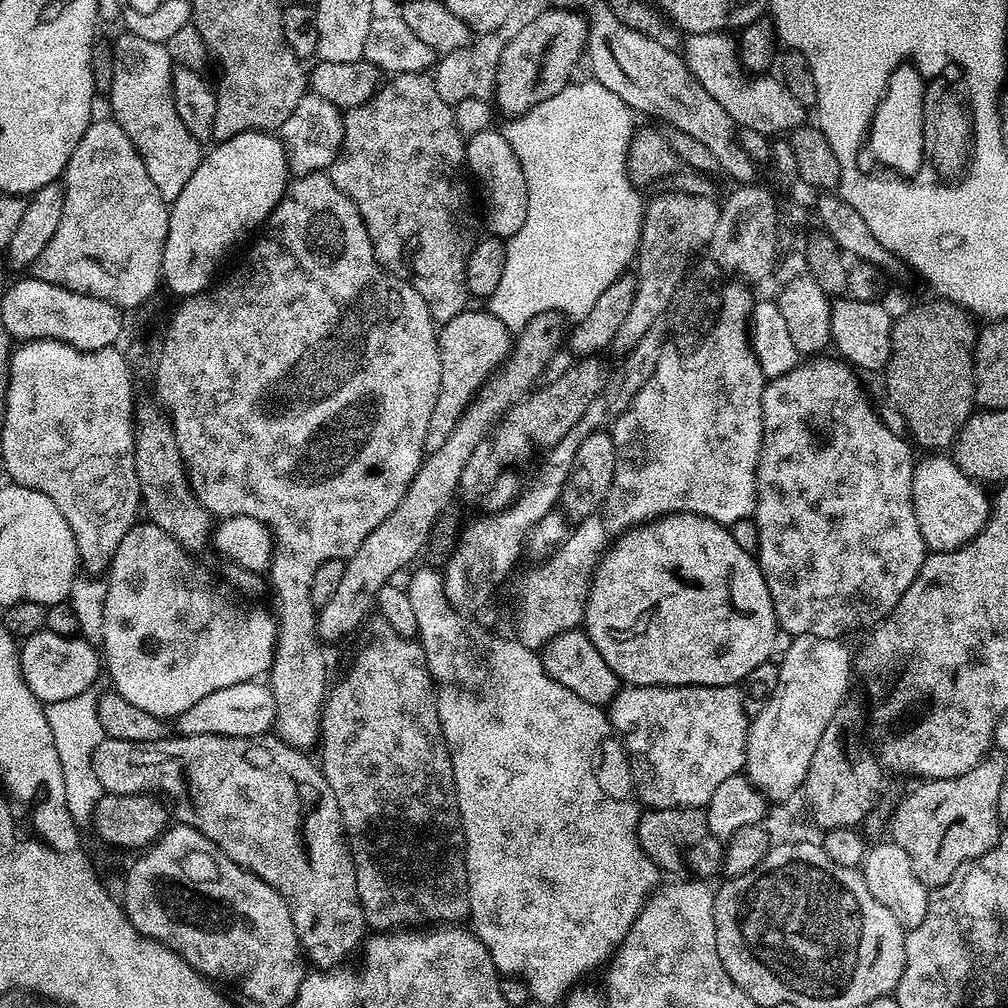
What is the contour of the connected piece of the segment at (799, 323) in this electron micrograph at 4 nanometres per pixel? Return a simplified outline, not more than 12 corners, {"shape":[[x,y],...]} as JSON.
{"shape":[[803,251],[775,265],[774,301],[799,355],[832,344],[832,300]]}

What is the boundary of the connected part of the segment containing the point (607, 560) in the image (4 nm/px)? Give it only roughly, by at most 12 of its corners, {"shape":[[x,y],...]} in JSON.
{"shape":[[671,512],[600,557],[582,631],[628,686],[726,686],[778,637],[757,557]]}

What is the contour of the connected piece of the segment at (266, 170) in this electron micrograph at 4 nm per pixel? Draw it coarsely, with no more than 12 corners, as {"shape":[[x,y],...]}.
{"shape":[[250,131],[203,155],[170,204],[162,284],[213,283],[290,183],[284,144]]}

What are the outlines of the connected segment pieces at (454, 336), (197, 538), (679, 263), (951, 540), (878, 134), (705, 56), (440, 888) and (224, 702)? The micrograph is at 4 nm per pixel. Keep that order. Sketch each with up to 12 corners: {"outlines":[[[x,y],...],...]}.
{"outlines":[[[490,311],[438,332],[442,386],[425,453],[438,450],[512,350]],[[155,403],[135,409],[142,512],[193,554],[214,517]],[[675,190],[647,201],[634,302],[612,348],[630,352],[673,307],[721,207]],[[951,457],[913,467],[925,545],[950,552],[984,528],[991,499]],[[892,71],[869,128],[877,163],[920,164],[924,77]],[[727,31],[683,37],[684,64],[741,129],[772,138],[809,109],[740,64]],[[372,640],[320,714],[376,930],[469,919],[419,642]],[[259,679],[214,690],[175,717],[181,736],[263,736],[276,722]]]}

